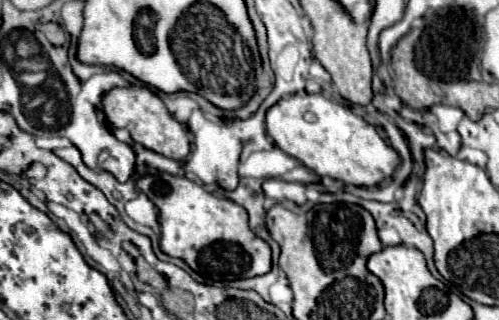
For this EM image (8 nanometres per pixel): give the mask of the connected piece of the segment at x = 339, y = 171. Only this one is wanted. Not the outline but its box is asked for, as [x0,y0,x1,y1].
[267,93,399,187]

